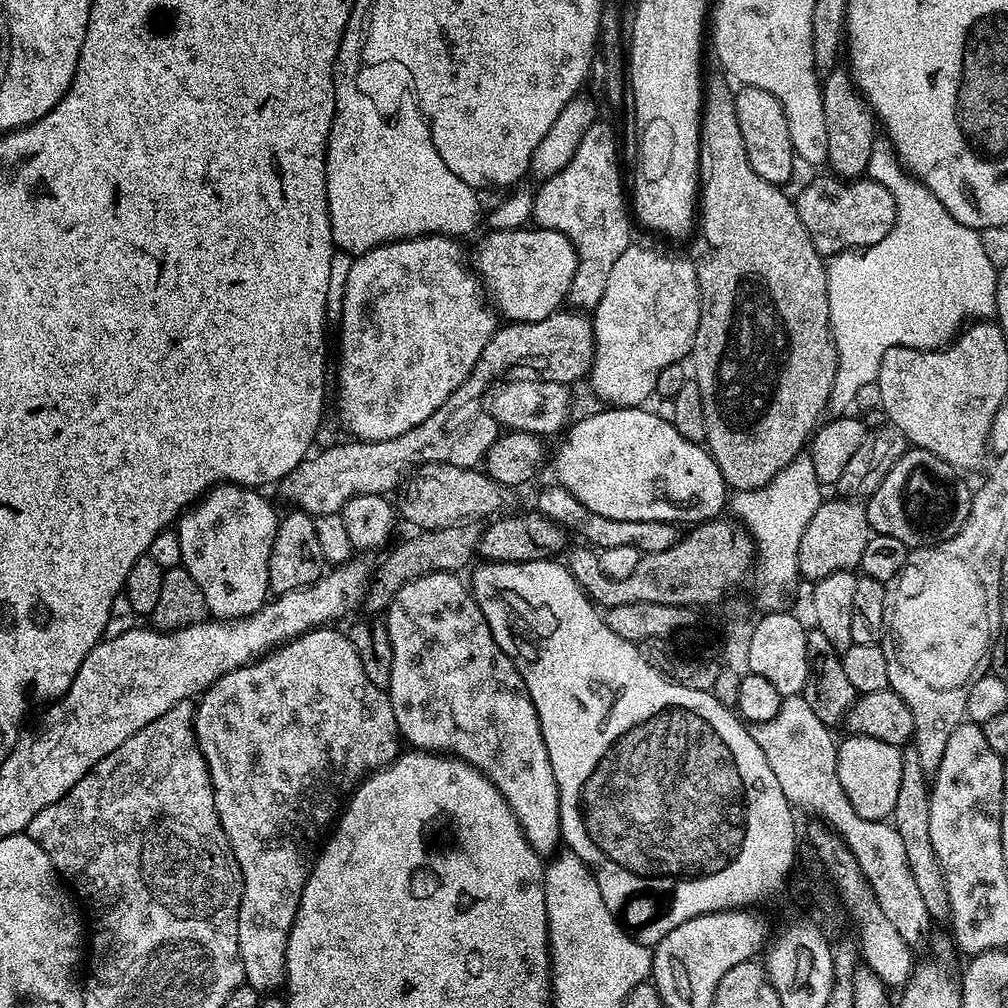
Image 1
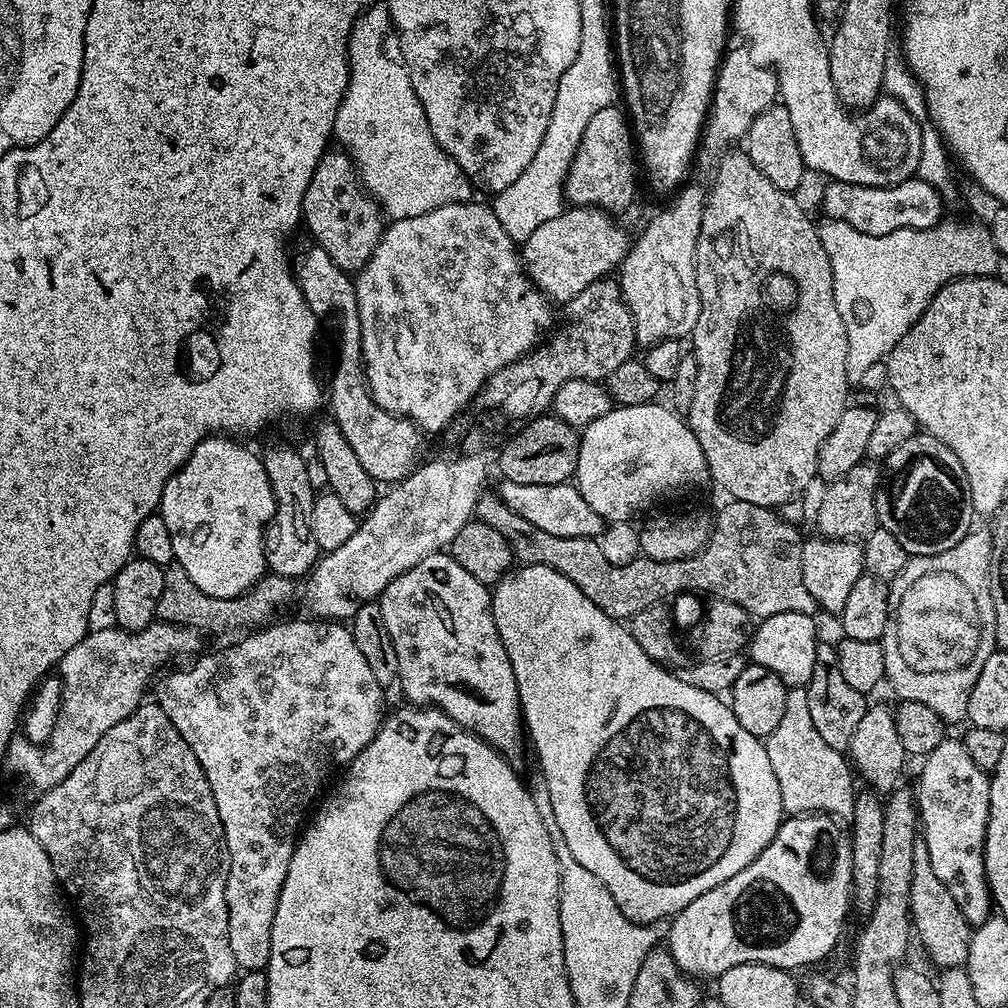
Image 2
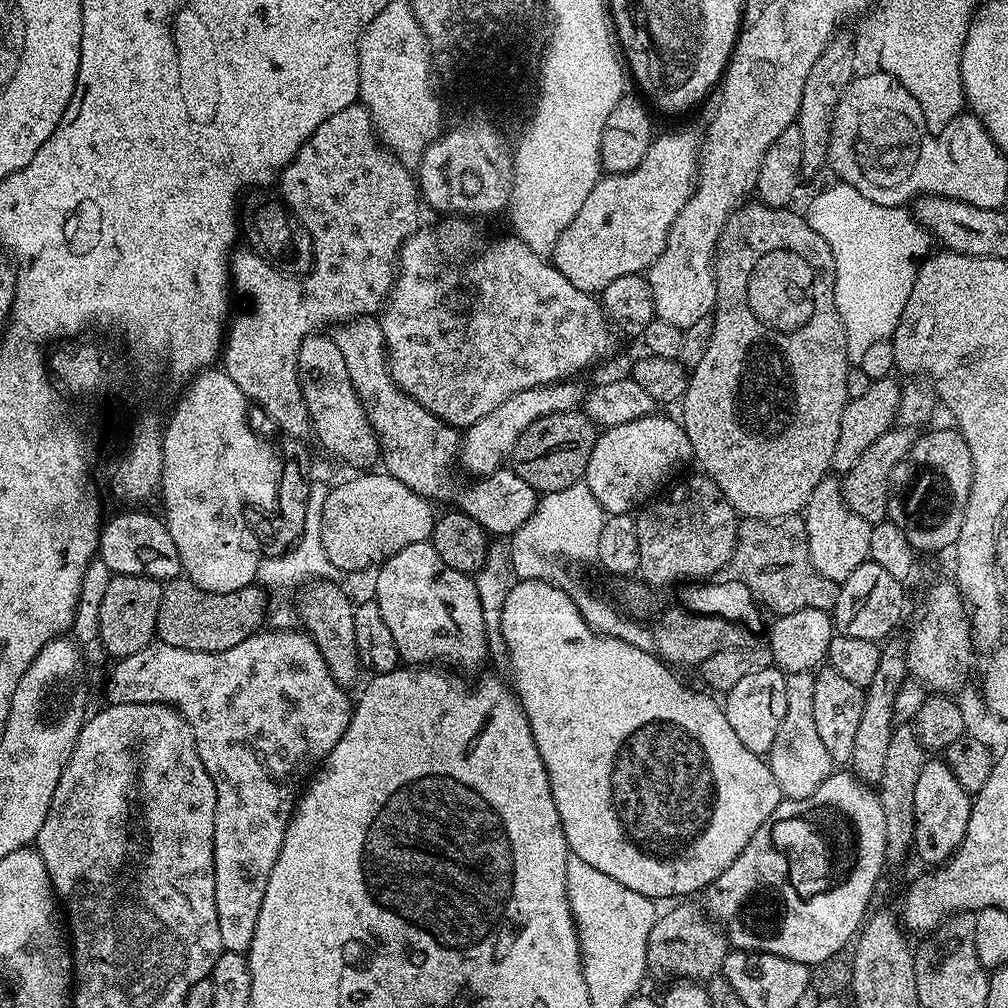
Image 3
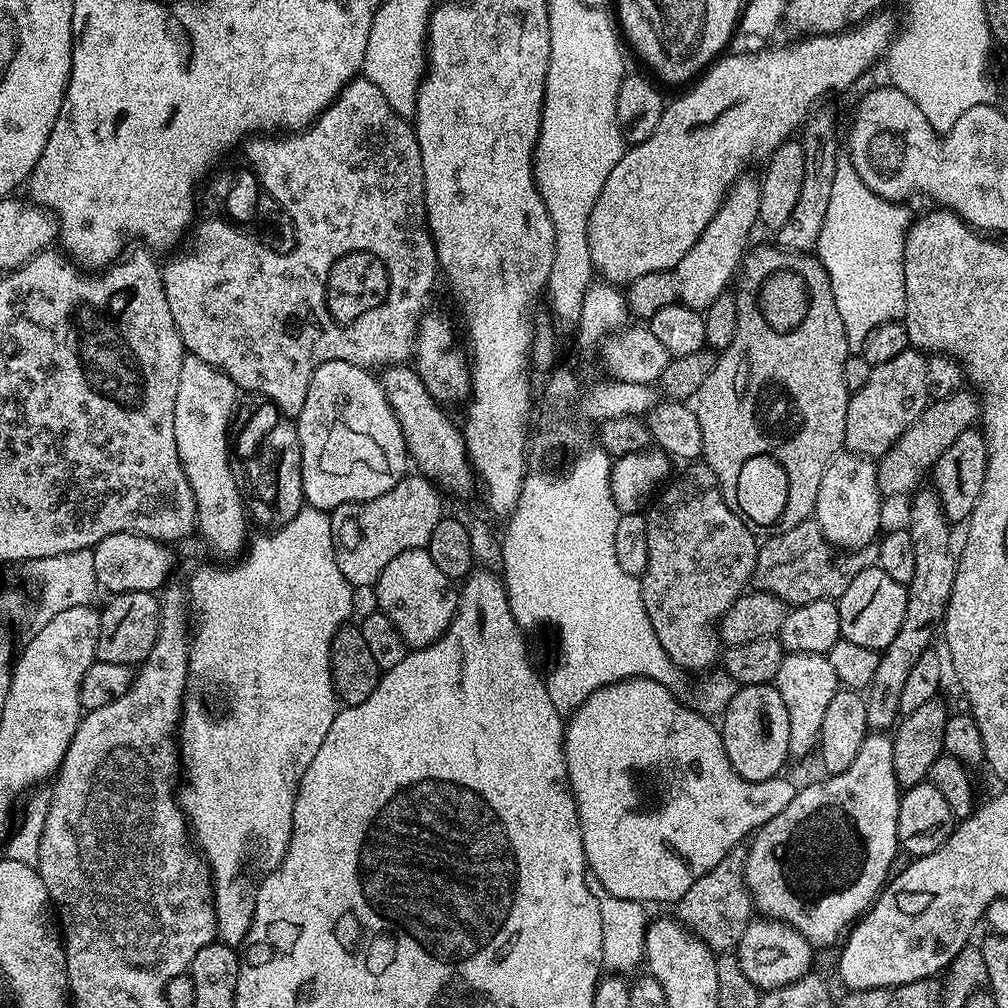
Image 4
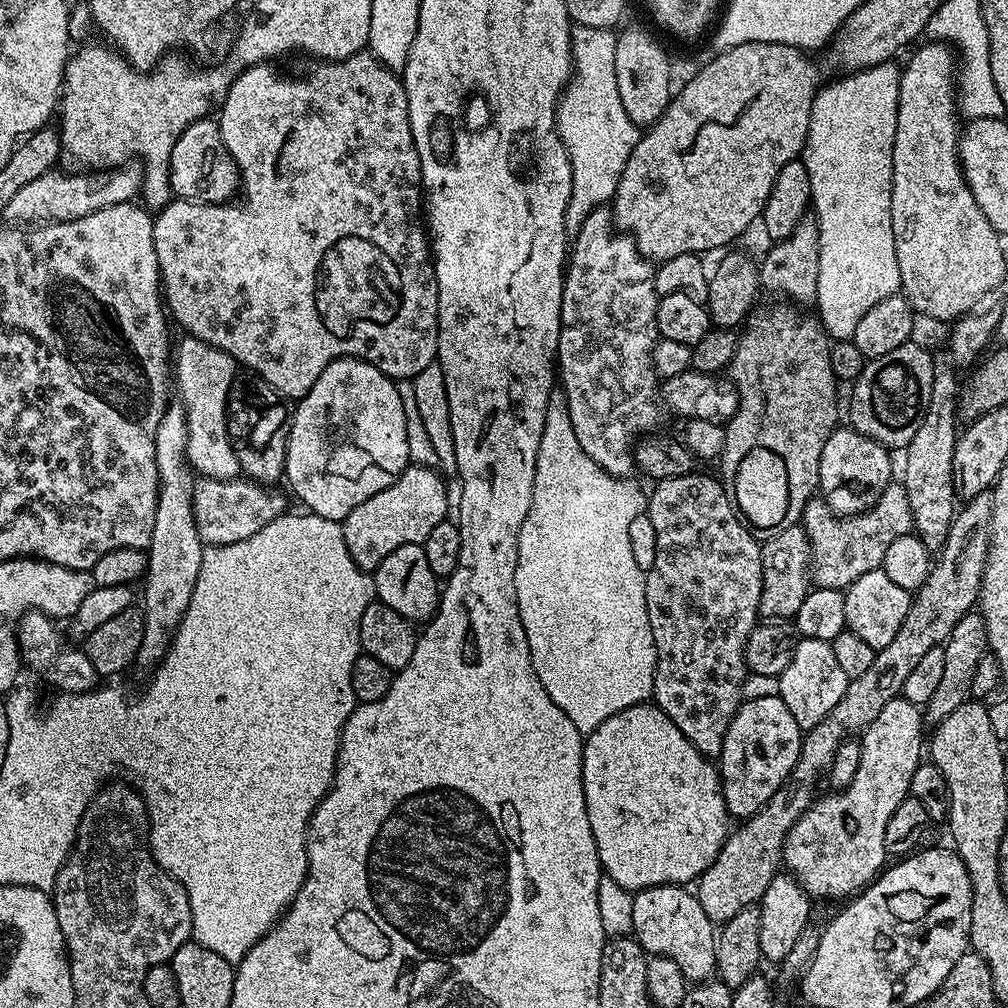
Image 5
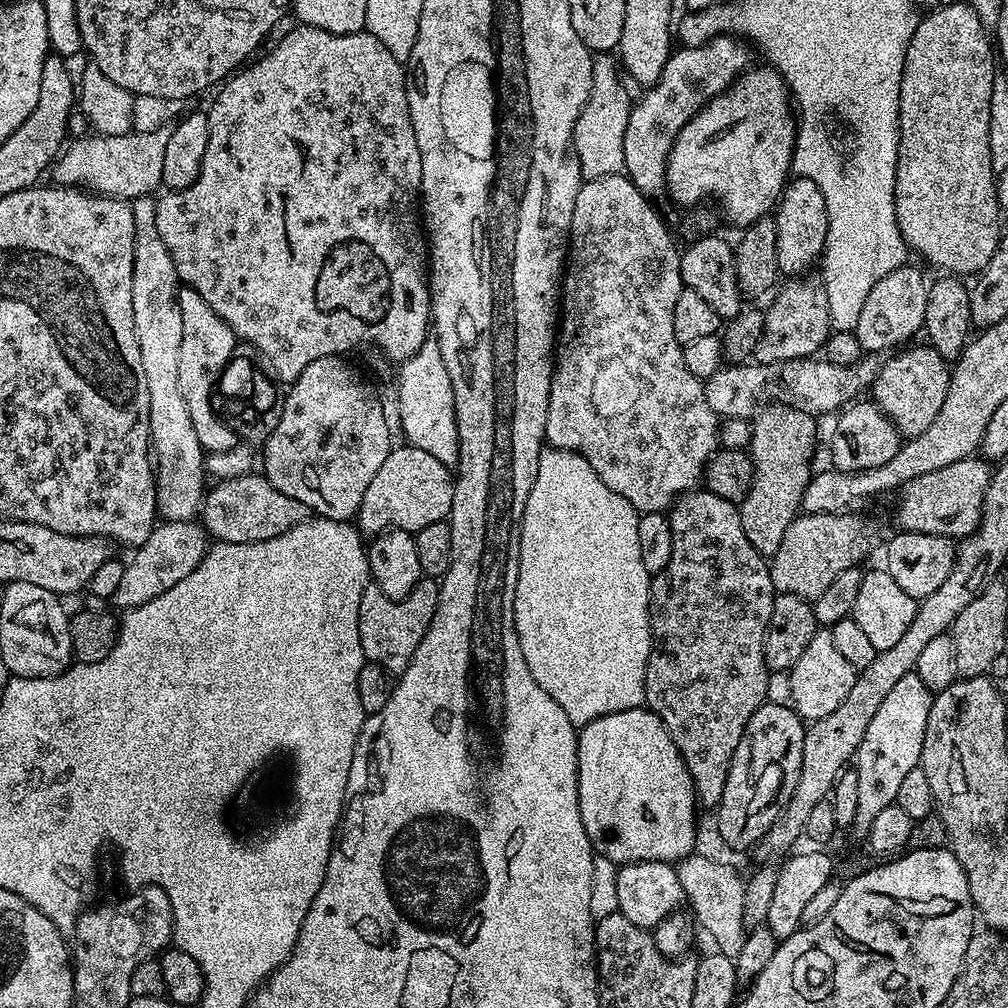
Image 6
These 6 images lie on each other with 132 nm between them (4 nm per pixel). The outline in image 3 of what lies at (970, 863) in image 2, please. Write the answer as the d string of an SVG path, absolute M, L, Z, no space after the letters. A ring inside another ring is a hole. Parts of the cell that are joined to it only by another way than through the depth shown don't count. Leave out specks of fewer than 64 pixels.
M940 758L925 759L922 766L922 774L918 777L914 789L914 845L915 855L920 855L928 863L928 866L939 866L947 864L958 850L962 838L966 836L966 826L970 822L970 810L972 809L973 797L958 783L958 778L950 774L948 764Z

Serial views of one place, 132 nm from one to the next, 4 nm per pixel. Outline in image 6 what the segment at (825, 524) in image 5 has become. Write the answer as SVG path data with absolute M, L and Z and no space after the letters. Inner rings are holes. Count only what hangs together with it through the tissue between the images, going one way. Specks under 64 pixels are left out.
M970 455L964 460L922 478L914 478L899 489L900 501L896 504L896 520L906 532L921 532L935 536L963 538L976 531L984 509L984 495L992 481L993 469L989 461Z

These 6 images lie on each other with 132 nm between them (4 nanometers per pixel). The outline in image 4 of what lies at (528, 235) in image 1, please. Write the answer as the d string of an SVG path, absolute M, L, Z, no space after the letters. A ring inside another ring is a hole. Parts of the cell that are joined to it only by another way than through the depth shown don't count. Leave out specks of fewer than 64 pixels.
M881 10L871 16L868 17L868 19L864 20L860 24L853 24L852 27L844 29L842 32L825 32L823 34L812 34L809 35L807 38L800 38L797 40L800 40L797 42L797 44L784 44L781 46L781 48L764 48L761 50L760 53L756 52L736 52L733 54L733 56L728 56L729 54L724 54L719 57L689 87L687 90L689 92L684 92L681 94L680 97L677 98L676 101L665 103L664 106L664 113L662 114L662 118L658 118L658 126L654 126L654 134L650 134L650 138L646 138L641 144L634 144L631 145L625 151L623 158L620 159L618 162L618 166L614 166L614 170L610 170L610 178L606 178L606 186L602 186L602 194L598 194L598 202L594 202L594 210L590 214L590 226L588 227L588 241L590 242L590 258L592 259L592 266L593 269L597 273L600 272L605 281L609 284L615 284L617 286L627 286L629 284L632 284L634 282L634 278L642 278L642 274L654 274L655 272L671 272L673 271L677 266L678 262L682 262L682 258L686 258L686 250L690 250L690 246L694 246L694 242L698 242L698 238L702 234L702 230L706 230L706 226L710 226L710 218L714 218L714 214L719 210L720 203L723 202L724 197L728 195L728 189L732 187L732 183L736 180L739 180L741 176L745 175L746 169L744 168L747 166L748 163L751 162L751 160L760 160L759 162L767 161L769 156L772 156L774 154L774 150L778 150L778 146L782 146L785 144L786 141L793 139L797 135L798 129L803 125L804 121L808 119L808 113L813 111L821 103L820 100L823 98L823 96L828 96L831 94L831 92L844 92L849 87L850 89L855 85L856 80L859 78L860 75L867 72L868 69L871 69L875 67L876 65L879 65L881 63L882 57L887 53L888 47L892 44L892 39L896 37L898 31L898 20L897 17L892 17L890 13L888 13L888 10Z

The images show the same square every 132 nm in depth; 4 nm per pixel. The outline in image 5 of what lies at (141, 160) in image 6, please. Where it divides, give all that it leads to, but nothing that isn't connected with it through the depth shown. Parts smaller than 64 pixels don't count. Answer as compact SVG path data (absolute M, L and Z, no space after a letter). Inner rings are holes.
M125 162L111 170L60 171L47 172L22 186L22 190L10 198L10 206L2 213L3 219L8 222L70 222L74 218L86 218L86 214L94 214L106 206L135 201L141 195L144 182L141 165L136 162Z

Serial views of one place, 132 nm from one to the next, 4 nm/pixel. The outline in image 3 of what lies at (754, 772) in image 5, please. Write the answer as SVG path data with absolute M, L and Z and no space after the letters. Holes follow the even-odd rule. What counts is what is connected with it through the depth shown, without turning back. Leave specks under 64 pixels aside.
M773 666L740 679L723 697L722 707L726 714L726 722L730 722L734 734L738 734L738 739L742 746L746 746L746 750L764 756L770 750L770 746L774 746L774 738L778 738L782 718L786 718L788 686L789 681L785 673Z

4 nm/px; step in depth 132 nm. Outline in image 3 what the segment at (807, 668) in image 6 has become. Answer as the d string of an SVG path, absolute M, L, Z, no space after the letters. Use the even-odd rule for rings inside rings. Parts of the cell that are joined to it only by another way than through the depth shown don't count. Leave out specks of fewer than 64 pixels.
M793 672L788 686L788 705L786 718L782 718L782 726L778 730L778 738L774 738L774 746L766 753L770 770L774 774L774 782L778 782L781 797L789 800L810 798L822 782L831 776L834 765L830 754L826 754L826 746L818 735L814 723L814 675L812 672Z

